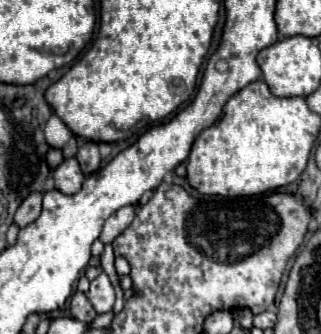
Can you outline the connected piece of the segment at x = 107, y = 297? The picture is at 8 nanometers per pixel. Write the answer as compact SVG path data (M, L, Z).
M102 272L96 280L90 282L90 290L88 290L88 300L92 302L94 310L98 314L104 314L104 312L110 312L112 306L114 306L114 288L108 280L108 276Z

